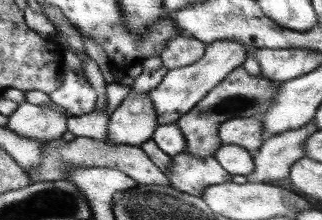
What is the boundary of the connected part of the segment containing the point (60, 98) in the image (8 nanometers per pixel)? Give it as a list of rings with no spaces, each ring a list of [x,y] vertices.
[[[69,68],[64,70],[61,87],[48,95],[53,102],[72,113],[73,116],[91,113],[97,101],[97,92],[84,75]]]

